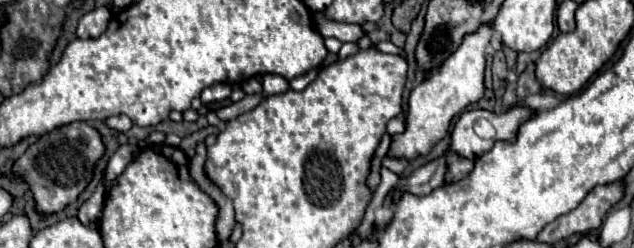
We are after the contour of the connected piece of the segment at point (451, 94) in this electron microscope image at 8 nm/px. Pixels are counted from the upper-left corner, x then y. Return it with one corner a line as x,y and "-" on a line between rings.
482,24
476,32
464,36
456,52
452,52
446,60
432,68
428,80
420,82
412,90
408,102
410,108
406,116
406,130
400,136
394,136
388,154
404,160
410,160
412,156
426,156
448,134
452,118
484,96
484,50
490,38
492,24

